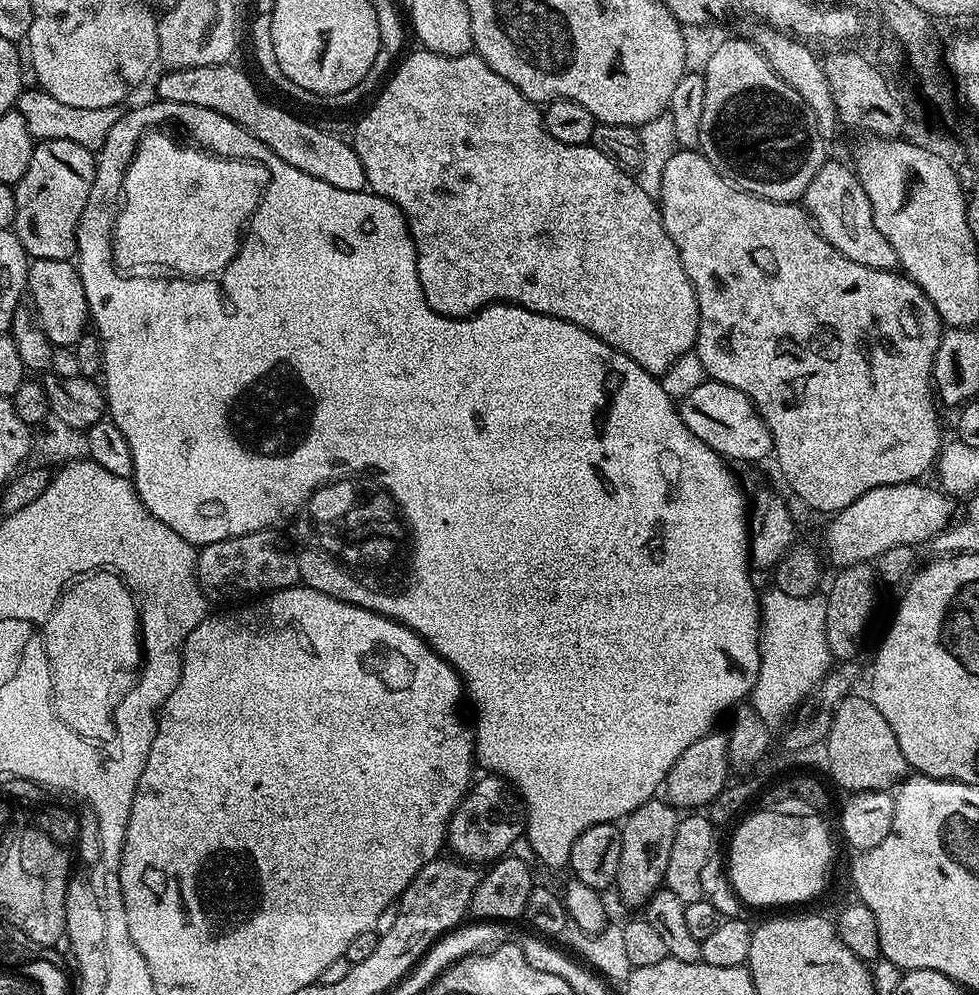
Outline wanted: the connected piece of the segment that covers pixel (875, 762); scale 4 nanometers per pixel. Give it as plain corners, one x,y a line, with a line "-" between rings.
850,694
842,699
832,713
831,729
824,742
830,772
846,792
889,791
907,775
905,755
889,723
879,714
871,699
856,695

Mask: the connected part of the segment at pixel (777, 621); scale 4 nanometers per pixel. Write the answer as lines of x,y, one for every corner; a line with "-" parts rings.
769,588
768,593
760,596
760,669
750,703
765,724
775,726
783,725
817,688
820,679
833,667
834,657
826,642
827,595
794,598
794,594
786,594
781,588

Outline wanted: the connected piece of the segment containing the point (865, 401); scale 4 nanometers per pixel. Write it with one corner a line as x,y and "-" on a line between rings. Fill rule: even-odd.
678,150
670,162
666,162
666,170
662,170
658,203
666,234
670,234
680,252
682,266
690,278
698,302
700,317
694,351
702,362
704,375
718,382
726,382
726,386
734,386
734,390
742,390
742,394
754,402
772,435
774,461
780,467
785,482
792,487
791,495
810,502
813,513
835,514
850,506
850,502
862,498
866,490
891,484
911,484
924,478
928,471
933,471
942,447
940,420
936,417
938,404
934,399
932,383
932,367
940,345
942,321
930,298
926,298
915,282
896,270
850,262
850,258
826,242
813,224
812,217
799,203
777,202
744,192
727,180
699,150

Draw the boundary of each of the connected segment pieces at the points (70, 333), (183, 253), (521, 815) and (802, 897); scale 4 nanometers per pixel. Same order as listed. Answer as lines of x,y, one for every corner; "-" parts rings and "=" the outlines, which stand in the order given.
33,259
28,265
27,295
31,296
34,306
38,306
38,318
42,318
42,330
50,338
53,346
75,349
77,342
86,335
90,317
86,290
82,290
79,267
72,260
=
153,130
148,132
136,148
134,158
124,175
124,191
122,193
122,203
116,212
113,229
113,259
115,263
124,270
140,270
136,268
169,268
169,273
180,278
212,278
224,271
225,266
235,258
240,250
240,241
247,229
248,222
260,205
261,198
268,188
268,168
262,166
256,160
228,160
224,156
213,156
212,153
204,151
203,148
191,143
183,144
180,140
175,140
168,133
168,130
=
484,774
468,789
464,801
454,810
448,823
446,844
449,849
452,847
453,857
473,866
488,866
509,855
525,832
526,813
519,792
503,776
=
756,812
753,816
745,815
735,825
737,828
732,836
732,849
728,852
728,876
732,879
733,890
746,903
761,904
764,908
771,904
804,904
823,890
824,883
828,880
828,871
832,868
832,836
824,832
824,824
817,819
817,815
806,815
810,816

